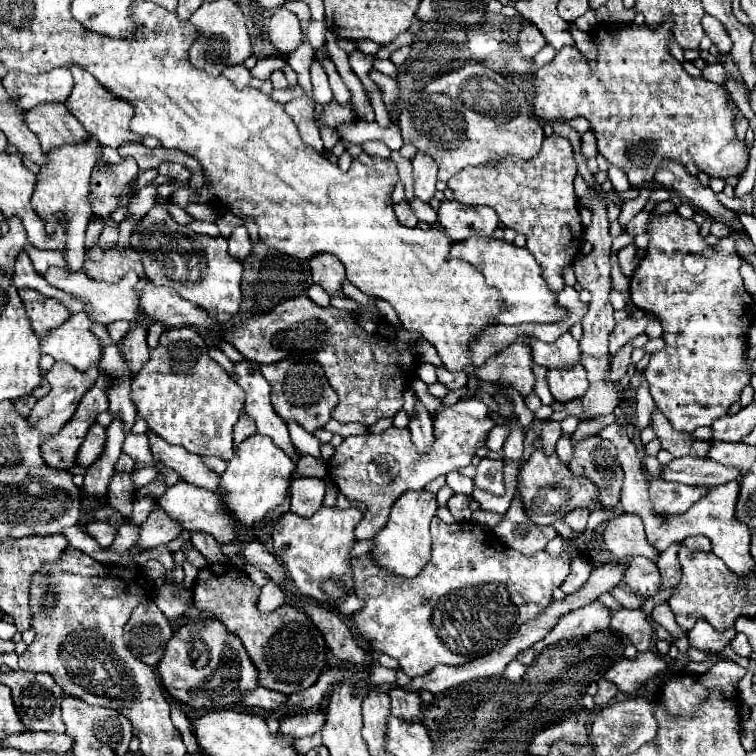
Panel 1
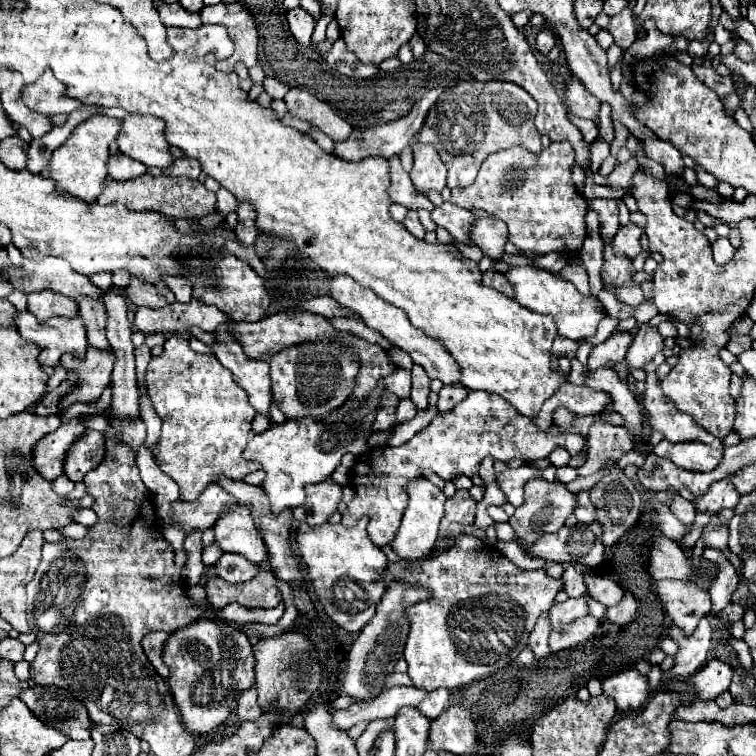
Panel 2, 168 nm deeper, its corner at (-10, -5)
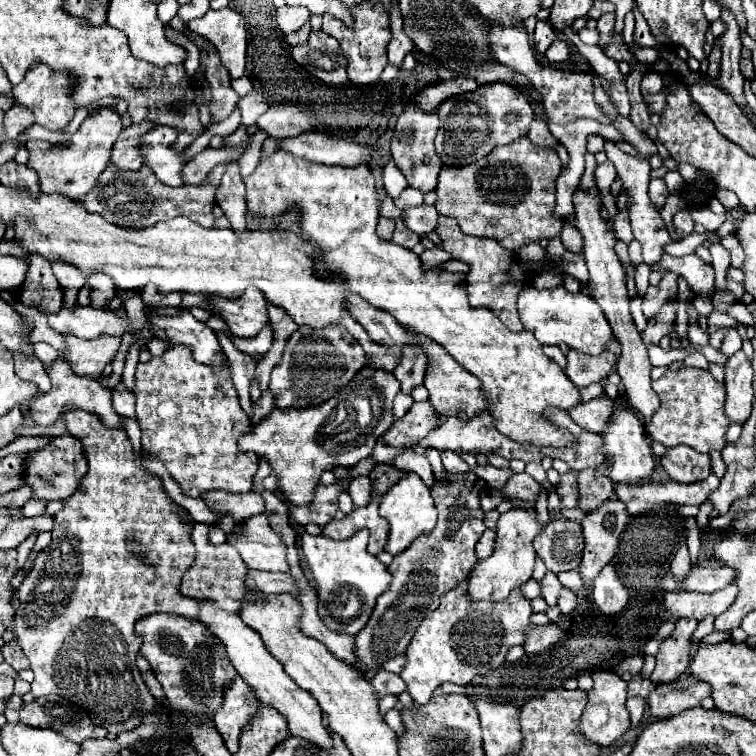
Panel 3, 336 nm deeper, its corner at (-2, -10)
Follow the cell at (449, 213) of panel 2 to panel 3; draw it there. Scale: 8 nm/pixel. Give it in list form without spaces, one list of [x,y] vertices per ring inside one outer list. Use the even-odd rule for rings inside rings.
[[[415,206],[415,208],[405,208],[405,216],[403,216],[407,228],[411,228],[413,232],[417,232],[419,236],[423,234],[431,234],[437,228],[437,220],[439,220],[439,212],[435,210],[435,206]]]

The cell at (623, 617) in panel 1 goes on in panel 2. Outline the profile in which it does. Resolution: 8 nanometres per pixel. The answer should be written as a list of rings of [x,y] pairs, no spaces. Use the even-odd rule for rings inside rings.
[[[623,587],[623,599],[617,605],[607,609],[607,617],[615,625],[627,625],[631,619],[635,619],[637,609],[639,609],[639,605],[637,605],[635,597]]]

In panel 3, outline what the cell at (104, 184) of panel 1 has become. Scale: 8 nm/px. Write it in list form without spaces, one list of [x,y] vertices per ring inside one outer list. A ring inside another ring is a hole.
[[[117,140],[111,150],[111,164],[121,170],[139,170],[143,160],[139,160],[139,152],[135,152],[137,140]]]

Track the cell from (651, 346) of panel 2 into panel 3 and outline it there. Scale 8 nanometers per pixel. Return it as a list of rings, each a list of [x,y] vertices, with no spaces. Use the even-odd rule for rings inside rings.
[[[657,314],[655,318],[647,320],[647,328],[641,332],[641,338],[643,338],[645,346],[659,344],[659,340],[665,334],[671,334],[673,324],[675,324],[675,316],[669,316],[669,314]]]

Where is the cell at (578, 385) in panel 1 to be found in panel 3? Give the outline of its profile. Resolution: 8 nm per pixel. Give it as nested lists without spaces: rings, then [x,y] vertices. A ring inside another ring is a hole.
[[[593,398],[589,402],[579,402],[577,406],[573,406],[569,410],[571,418],[583,428],[583,430],[591,430],[601,434],[607,426],[607,420],[611,416],[611,400],[609,398]]]

